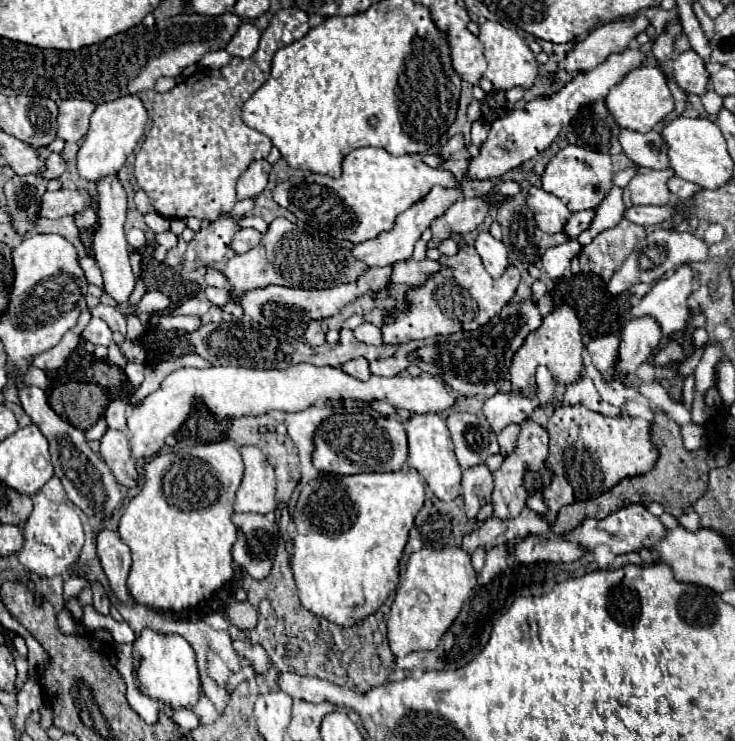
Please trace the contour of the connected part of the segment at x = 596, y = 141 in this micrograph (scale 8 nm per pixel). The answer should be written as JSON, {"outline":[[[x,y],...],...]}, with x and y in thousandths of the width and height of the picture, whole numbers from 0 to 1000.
{"outline":[[[815,134],[801,144],[790,144],[790,150],[785,152],[785,161],[780,161],[769,185],[774,196],[796,198],[815,206],[829,206],[837,169],[839,166],[826,150],[823,136]]]}

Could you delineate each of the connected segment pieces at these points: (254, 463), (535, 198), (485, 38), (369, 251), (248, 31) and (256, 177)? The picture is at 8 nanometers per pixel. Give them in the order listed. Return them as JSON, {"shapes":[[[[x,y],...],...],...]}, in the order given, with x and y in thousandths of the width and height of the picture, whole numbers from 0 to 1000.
{"shapes":[[[[328,603],[333,641],[322,660],[320,692],[371,692],[374,690],[374,636],[350,603]]],[[[725,252],[717,263],[717,279],[725,285],[731,304],[741,314],[763,314],[769,301],[774,298],[777,285],[769,279],[763,269],[739,258],[736,252]]],[[[657,28],[652,36],[652,53],[660,61],[660,77],[663,77],[663,99],[660,104],[671,112],[673,120],[690,123],[698,117],[720,120],[731,104],[731,82],[725,69],[717,63],[717,58],[703,47],[701,39],[687,39],[682,31],[673,28]]],[[[592,252],[576,271],[565,274],[562,279],[556,279],[551,287],[546,287],[540,293],[540,301],[532,312],[527,314],[518,314],[516,320],[505,323],[505,325],[497,325],[491,331],[483,331],[478,336],[480,347],[483,350],[491,350],[499,360],[524,360],[524,358],[535,358],[540,352],[551,352],[562,344],[562,331],[565,325],[573,320],[573,314],[586,304],[589,296],[595,296],[597,290],[603,290],[603,285],[608,279],[614,279],[624,266],[630,263],[630,255],[627,252],[619,252],[619,255],[603,255],[603,252]]],[[[331,31],[317,47],[317,53],[312,55],[312,61],[306,63],[306,69],[314,77],[341,77],[350,69],[352,50],[355,50],[355,42],[347,34]]],[[[355,215],[347,217],[325,242],[322,242],[322,269],[347,269],[355,263],[355,258],[363,252],[363,239],[366,239],[369,223]]]]}

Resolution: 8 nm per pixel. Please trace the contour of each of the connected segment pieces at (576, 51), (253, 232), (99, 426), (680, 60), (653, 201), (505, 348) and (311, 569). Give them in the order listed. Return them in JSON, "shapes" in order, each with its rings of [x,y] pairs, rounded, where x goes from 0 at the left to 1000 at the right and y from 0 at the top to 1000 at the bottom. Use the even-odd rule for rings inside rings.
{"shapes":[[[[875,20],[820,31],[801,50],[780,63],[780,69],[763,82],[763,93],[769,96],[804,96],[818,88],[829,74],[850,69],[859,55],[875,45],[883,34],[883,26]]],[[[325,309],[314,325],[314,336],[320,341],[333,341],[333,339],[350,333],[352,325],[355,325],[355,314],[350,309]]],[[[141,563],[136,564],[132,571],[116,583],[118,594],[135,594],[141,587],[146,574]]],[[[937,66],[937,69],[918,77],[916,107],[932,126],[956,128],[962,123],[965,99],[962,99],[959,85],[954,82],[954,77],[946,69]]],[[[872,225],[867,236],[856,244],[859,271],[861,277],[907,277],[913,269],[913,258],[907,255],[907,244],[916,239],[916,228],[891,231]]],[[[725,404],[693,409],[684,414],[684,430],[671,428],[657,444],[646,447],[624,447],[616,452],[595,452],[573,460],[556,460],[543,466],[537,479],[521,487],[505,487],[505,503],[521,509],[537,509],[551,501],[556,493],[567,493],[576,503],[584,503],[600,514],[627,536],[668,536],[682,528],[684,517],[693,511],[693,493],[701,474],[714,463],[717,452],[736,439],[733,414]]],[[[565,633],[469,644],[439,638],[420,649],[399,695],[404,725],[396,768],[412,819],[464,846],[488,843],[510,827],[540,792],[543,757],[576,676],[578,652]],[[464,657],[480,679],[464,679]]]]}

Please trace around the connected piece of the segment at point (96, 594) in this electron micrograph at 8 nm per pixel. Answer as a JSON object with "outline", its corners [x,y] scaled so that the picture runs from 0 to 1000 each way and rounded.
{"outline":[[[129,784],[124,789],[124,795],[127,795],[127,819],[129,819],[129,825],[135,825],[137,830],[148,830],[148,806],[146,806],[143,792],[135,784]]]}

